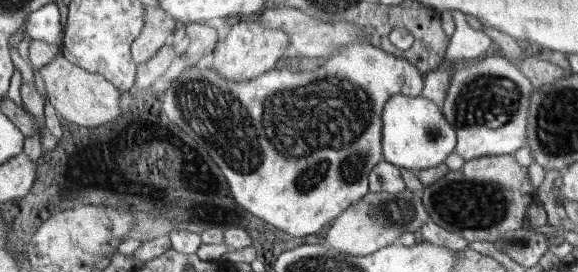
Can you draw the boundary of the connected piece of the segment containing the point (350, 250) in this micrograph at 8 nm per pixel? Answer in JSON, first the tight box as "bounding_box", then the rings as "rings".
{"bounding_box":[325,189,431,256],"rings":[[[406,189],[397,194],[369,190],[365,197],[354,204],[335,219],[335,223],[325,232],[325,244],[339,252],[351,256],[365,256],[385,246],[399,242],[403,233],[418,233],[423,224],[431,220],[423,207],[420,193]]]}

